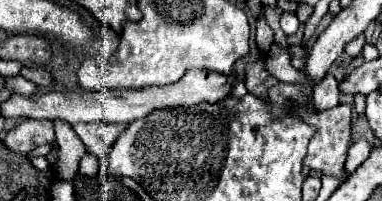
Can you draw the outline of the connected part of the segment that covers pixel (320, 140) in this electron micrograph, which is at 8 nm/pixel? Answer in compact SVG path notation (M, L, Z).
M339 104L319 114L303 114L309 124L317 124L319 130L311 138L309 154L303 160L305 166L321 170L325 174L341 174L351 146L351 116L349 104Z

